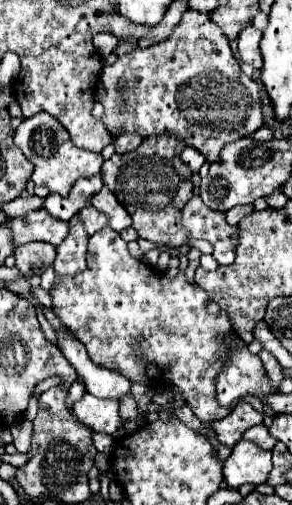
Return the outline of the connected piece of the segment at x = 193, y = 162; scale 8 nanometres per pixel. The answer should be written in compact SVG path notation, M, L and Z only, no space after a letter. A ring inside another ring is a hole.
M187 147L187 149L183 151L181 159L189 165L189 169L191 169L193 173L197 173L197 171L199 171L199 167L203 165L203 161L205 161L205 157L203 157L201 153L197 153L197 149L191 149L191 147Z

